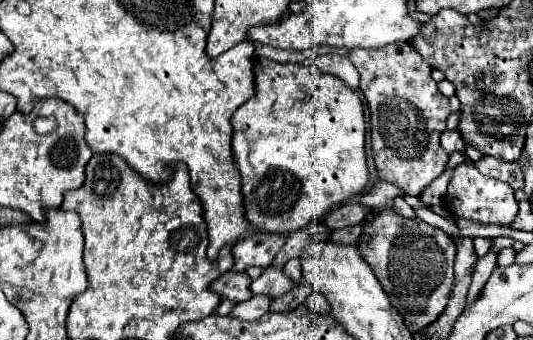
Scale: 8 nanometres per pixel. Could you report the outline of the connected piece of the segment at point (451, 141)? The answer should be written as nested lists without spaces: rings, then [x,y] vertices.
[[[444,130],[444,134],[442,134],[442,146],[444,146],[444,150],[446,150],[448,154],[452,154],[452,152],[456,152],[456,150],[464,152],[468,144],[462,140],[462,136],[460,136],[458,130]]]

